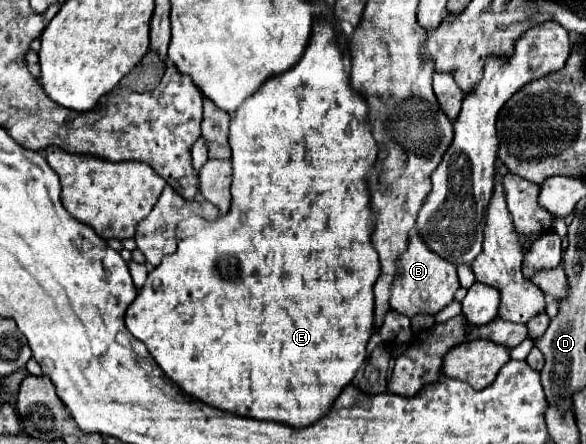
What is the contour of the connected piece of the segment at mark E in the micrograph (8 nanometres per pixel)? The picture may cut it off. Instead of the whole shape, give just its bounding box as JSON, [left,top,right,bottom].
[126,22,380,428]

